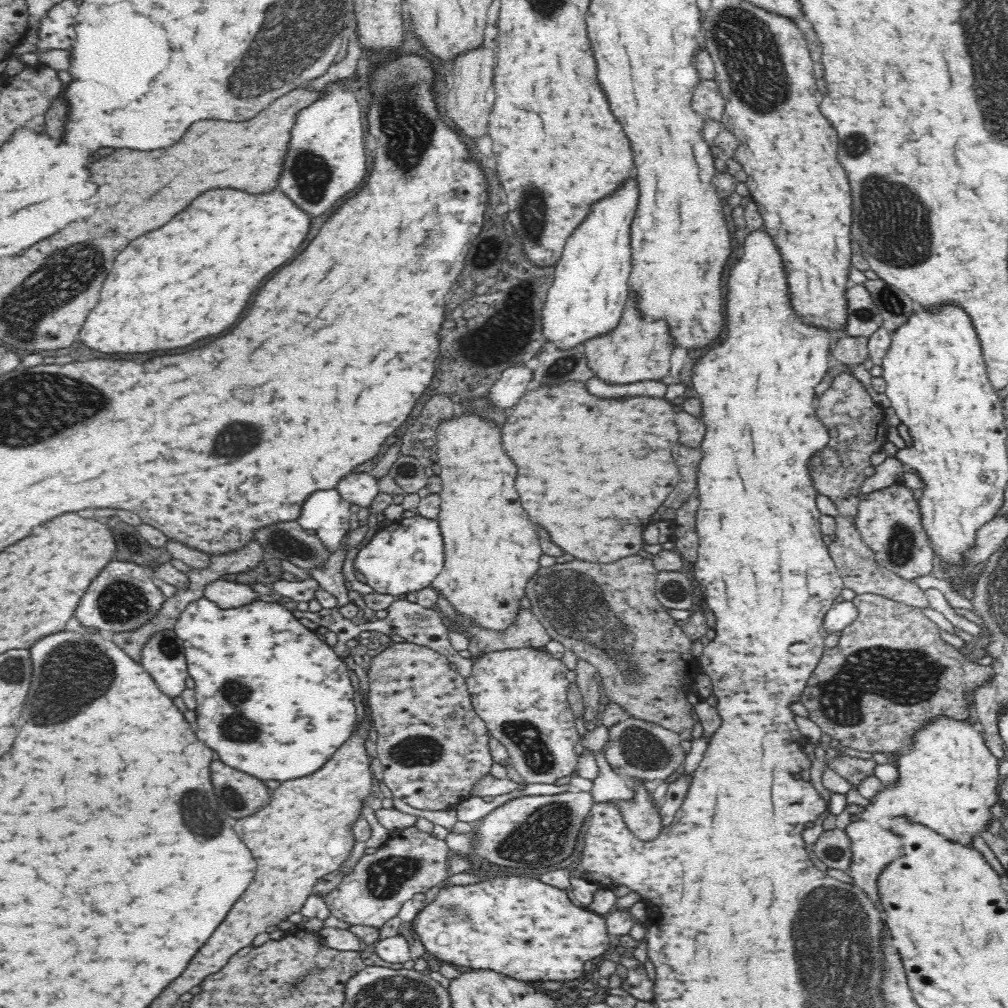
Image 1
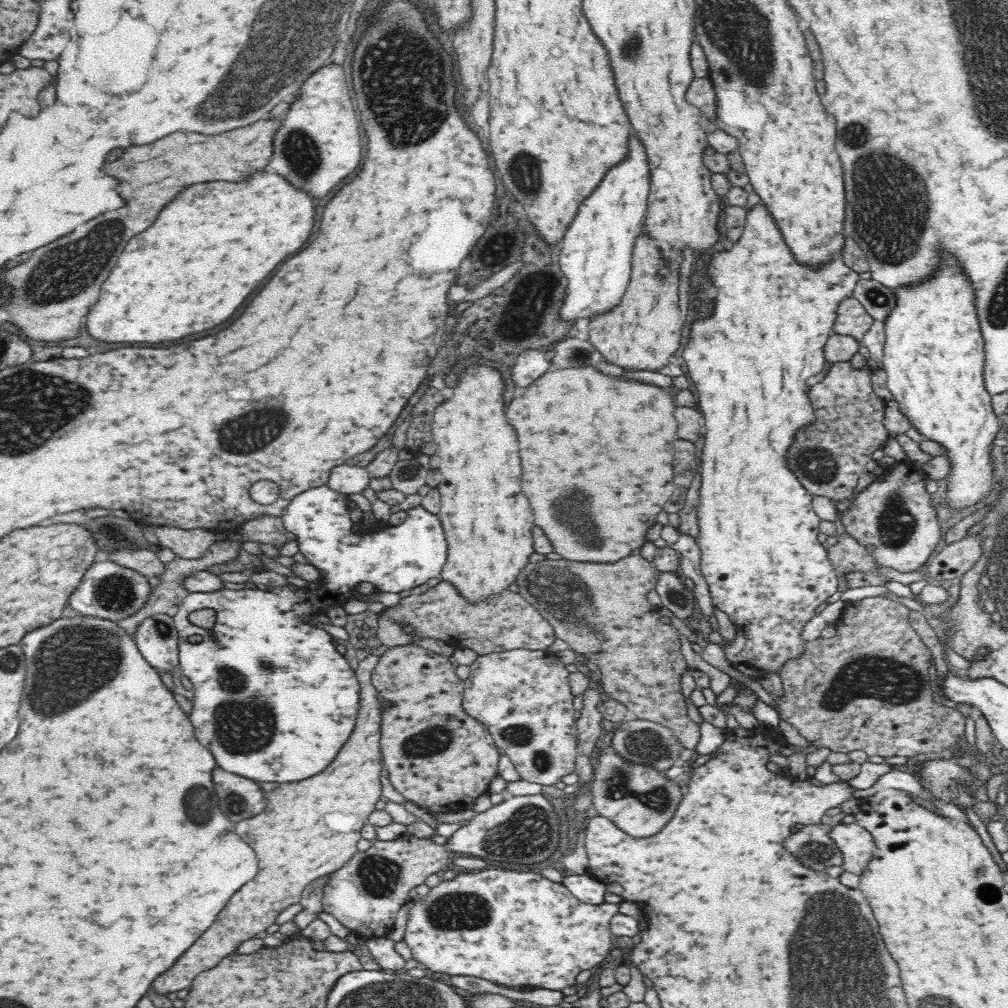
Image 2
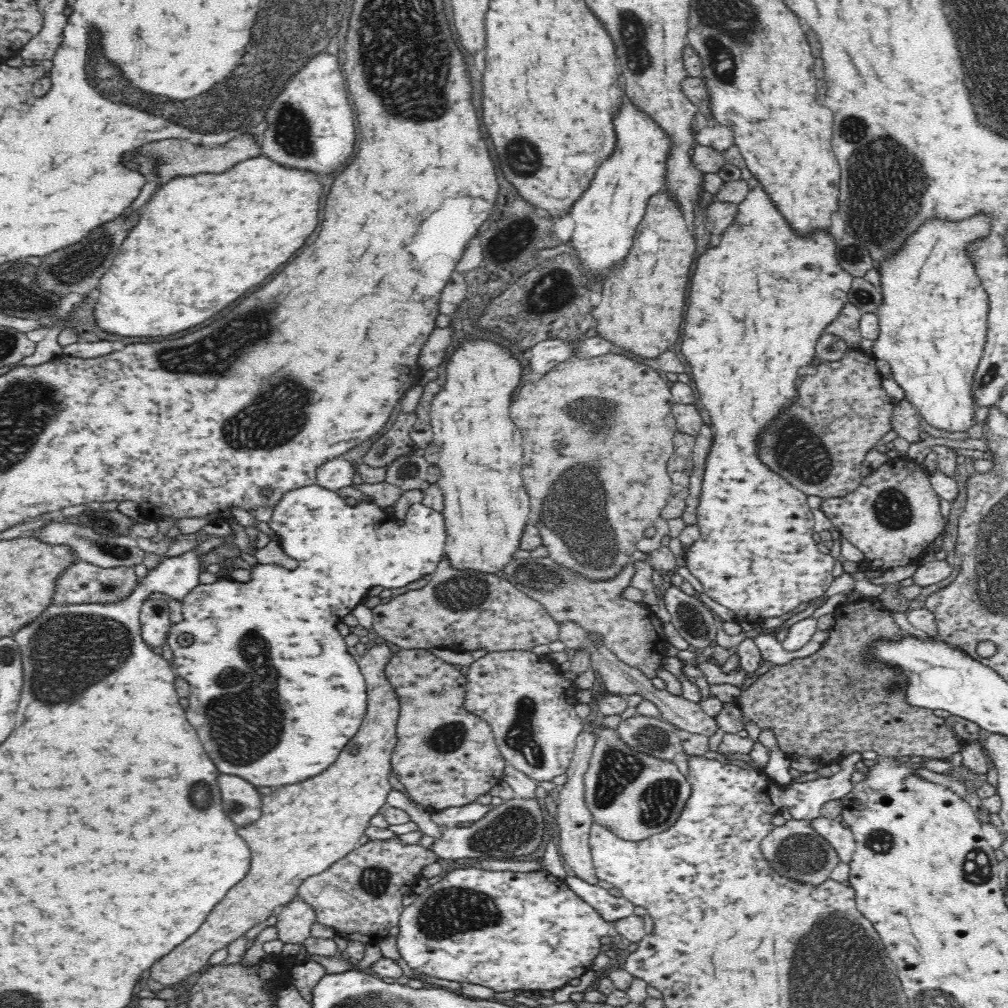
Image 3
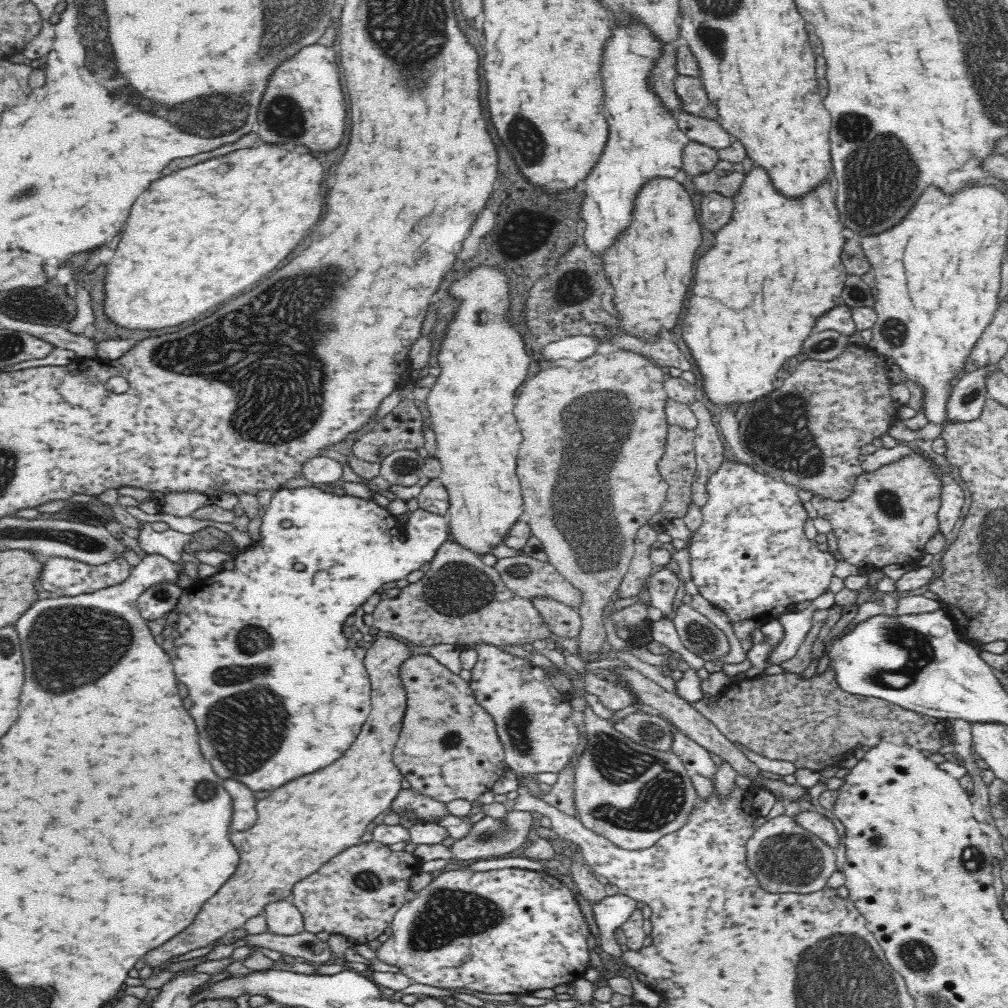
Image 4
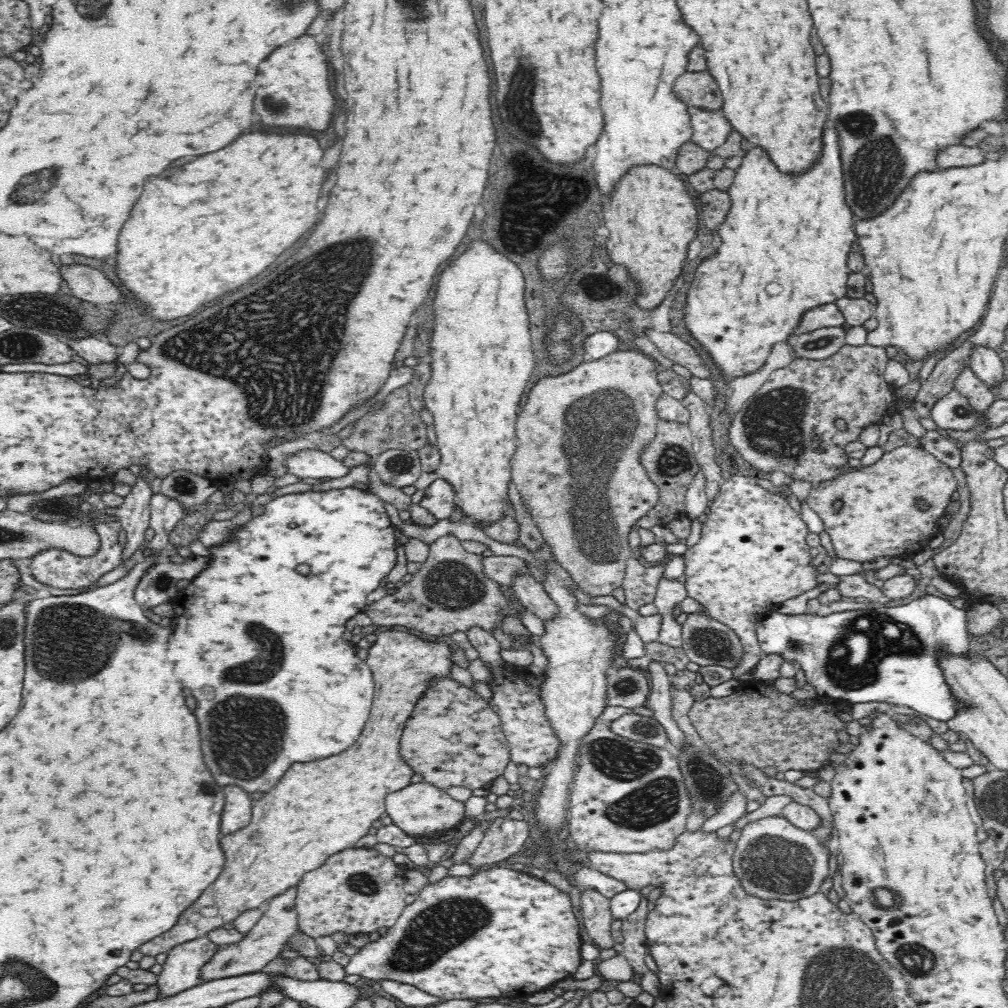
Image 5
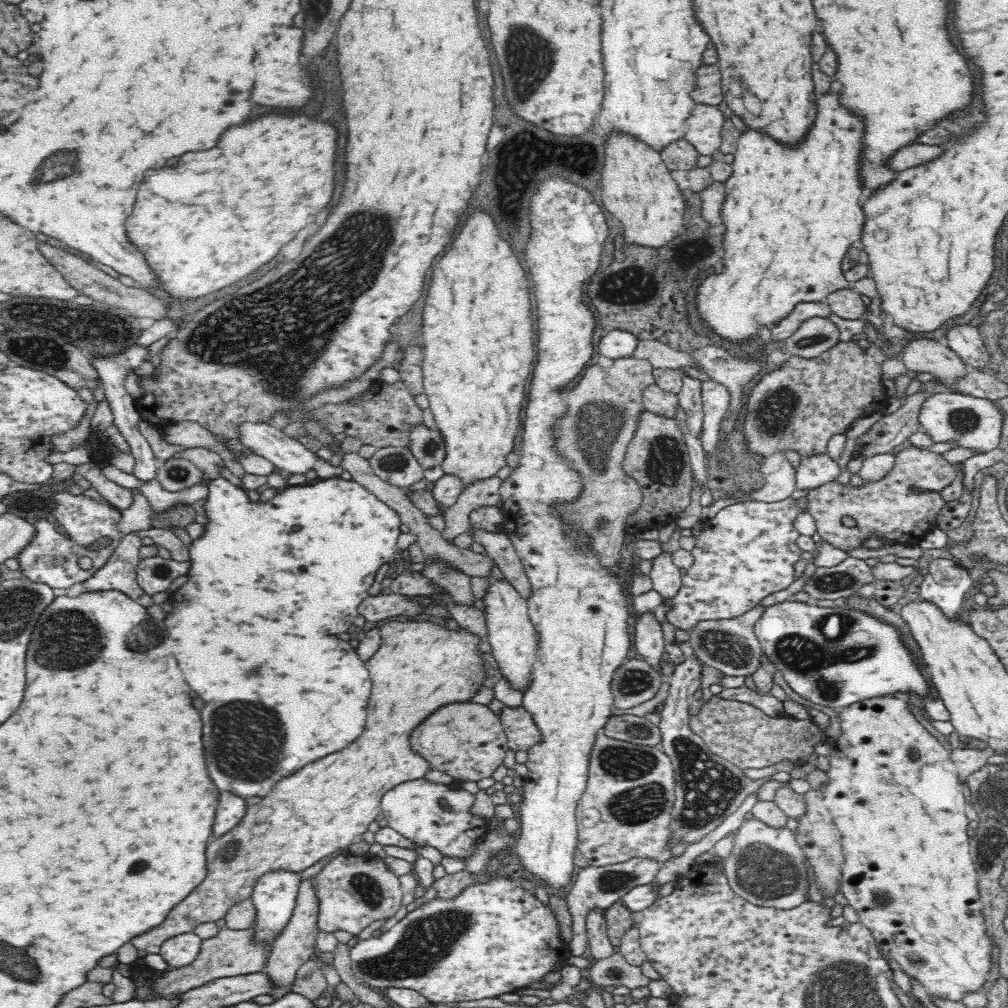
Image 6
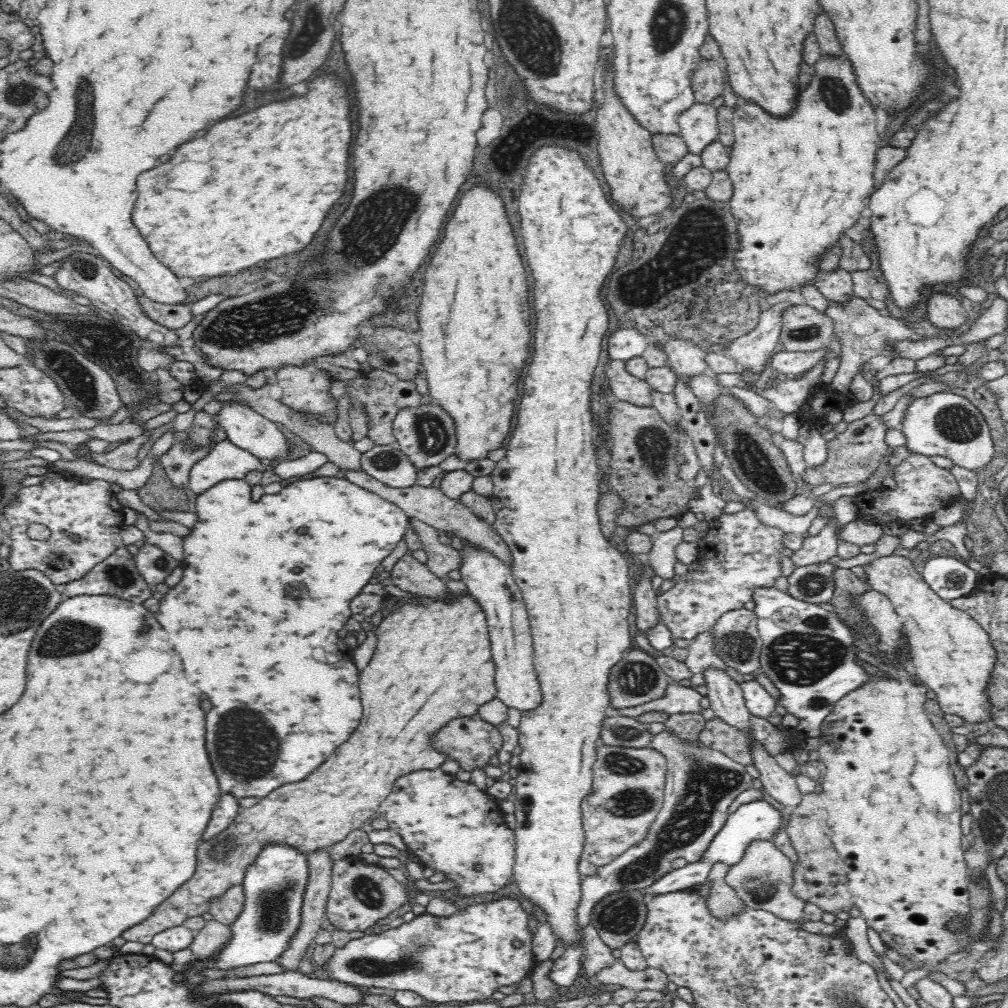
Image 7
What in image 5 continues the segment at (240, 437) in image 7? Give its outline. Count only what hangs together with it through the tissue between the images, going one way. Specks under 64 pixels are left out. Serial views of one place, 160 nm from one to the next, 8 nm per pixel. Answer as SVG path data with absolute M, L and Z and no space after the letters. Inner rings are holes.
M300 449L287 454L284 460L287 473L296 477L332 480L349 473L349 467L332 457L330 453L318 449Z

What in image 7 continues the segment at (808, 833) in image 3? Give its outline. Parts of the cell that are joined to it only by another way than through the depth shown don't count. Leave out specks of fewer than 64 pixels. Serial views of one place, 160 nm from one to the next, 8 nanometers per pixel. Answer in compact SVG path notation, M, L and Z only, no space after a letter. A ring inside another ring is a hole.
M754 841L752 846L748 846L742 862L729 868L726 873L726 883L734 888L738 897L744 901L745 906L757 911L768 911L776 917L790 921L790 923L806 922L804 919L804 905L800 898L792 892L793 863L788 856L784 856L774 842Z

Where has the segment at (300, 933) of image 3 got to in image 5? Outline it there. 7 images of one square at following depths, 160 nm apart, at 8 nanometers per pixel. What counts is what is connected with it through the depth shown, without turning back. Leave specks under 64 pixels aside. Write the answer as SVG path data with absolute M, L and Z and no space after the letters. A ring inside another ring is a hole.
M295 885L270 902L268 910L263 912L262 918L254 924L254 928L250 932L244 934L244 938L240 942L218 945L219 948L214 957L210 958L200 969L202 982L259 973L272 960L275 960L285 948L285 943L289 938L300 931L295 909L296 896L298 896L298 886Z

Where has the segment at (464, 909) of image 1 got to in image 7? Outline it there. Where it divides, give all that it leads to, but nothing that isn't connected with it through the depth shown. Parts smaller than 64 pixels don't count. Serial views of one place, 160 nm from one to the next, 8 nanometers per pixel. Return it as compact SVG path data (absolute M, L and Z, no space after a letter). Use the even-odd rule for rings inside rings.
M502 898L497 902L488 902L488 904L476 904L476 906L470 906L464 911L457 912L452 916L446 918L434 917L424 913L421 915L416 915L411 922L403 923L396 928L388 928L381 930L375 930L371 935L364 935L361 938L356 938L346 942L344 946L337 947L334 950L334 954L330 956L330 959L322 966L321 972L328 975L328 979L332 979L338 982L343 982L354 986L375 986L376 988L385 988L391 992L396 990L411 990L416 992L424 998L425 1001L430 1001L432 1004L437 1005L440 1003L449 1004L463 1004L463 1003L474 1003L479 1001L491 1000L494 990L500 988L500 986L510 986L516 984L519 980L522 980L524 976L530 974L531 970L535 966L535 957L532 953L532 937L535 929L528 918L528 914L524 912L520 902L518 900L510 900L510 898ZM514 942L522 942L522 946L514 946Z

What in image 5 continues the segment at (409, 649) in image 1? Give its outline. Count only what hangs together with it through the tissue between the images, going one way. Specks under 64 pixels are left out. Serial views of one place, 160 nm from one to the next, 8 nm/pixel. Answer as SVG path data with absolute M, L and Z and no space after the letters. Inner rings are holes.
M436 679L427 693L418 701L407 720L400 739L400 754L423 780L442 790L450 786L463 786L471 791L488 788L494 778L504 774L510 758L508 739L502 730L502 721L489 702L467 686L454 679Z

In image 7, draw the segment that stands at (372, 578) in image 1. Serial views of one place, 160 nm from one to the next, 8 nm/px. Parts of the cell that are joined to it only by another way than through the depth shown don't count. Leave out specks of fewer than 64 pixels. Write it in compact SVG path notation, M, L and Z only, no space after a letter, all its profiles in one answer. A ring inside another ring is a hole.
M338 475L332 478L313 477L308 480L298 480L285 486L277 494L264 494L260 500L254 502L251 497L251 484L244 479L230 479L212 485L208 490L196 497L197 523L191 528L187 538L183 540L184 554L184 576L180 584L170 588L170 592L160 600L160 610L154 614L156 620L166 628L166 630L186 630L188 626L194 632L194 640L188 642L188 634L178 636L178 644L172 646L174 650L180 652L182 660L186 662L188 668L186 676L188 680L196 682L196 686L208 696L212 702L212 710L206 714L206 742L208 742L208 752L212 766L216 770L220 790L234 795L237 799L246 796L264 797L270 792L287 784L303 781L306 776L310 776L318 766L330 758L336 746L346 742L350 732L356 730L360 724L360 688L358 688L358 674L356 666L350 658L348 646L338 640L338 630L342 630L346 620L352 615L350 602L354 596L362 593L362 587L368 584L372 578L376 566L396 548L396 544L404 539L405 530L408 526L408 516L393 502L382 498L380 495L362 489L352 482L345 480Z

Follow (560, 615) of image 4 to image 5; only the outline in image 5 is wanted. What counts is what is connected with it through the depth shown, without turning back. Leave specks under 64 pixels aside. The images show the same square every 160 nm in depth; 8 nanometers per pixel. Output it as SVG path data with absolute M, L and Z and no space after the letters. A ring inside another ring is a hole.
M518 572L512 578L511 586L523 606L532 610L542 621L548 621L557 614L556 604L548 597L542 583L537 582L531 575Z

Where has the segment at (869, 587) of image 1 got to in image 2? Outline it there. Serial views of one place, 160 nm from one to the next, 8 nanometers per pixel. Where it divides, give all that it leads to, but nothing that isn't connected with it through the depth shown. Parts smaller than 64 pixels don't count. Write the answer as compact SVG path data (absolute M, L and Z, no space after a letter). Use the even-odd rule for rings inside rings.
M847 533L838 536L836 544L827 547L827 554L837 574L851 582L851 588L880 586L887 581L872 570L877 564L874 557Z

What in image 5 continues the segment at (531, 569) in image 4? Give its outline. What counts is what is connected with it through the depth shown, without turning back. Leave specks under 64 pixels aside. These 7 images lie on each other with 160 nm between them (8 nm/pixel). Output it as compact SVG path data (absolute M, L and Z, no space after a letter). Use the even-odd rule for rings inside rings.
M495 553L491 556L480 555L480 562L482 562L486 578L496 581L500 585L511 586L512 578L518 572L525 572L525 574L530 572L524 564L524 559L517 556L498 556Z

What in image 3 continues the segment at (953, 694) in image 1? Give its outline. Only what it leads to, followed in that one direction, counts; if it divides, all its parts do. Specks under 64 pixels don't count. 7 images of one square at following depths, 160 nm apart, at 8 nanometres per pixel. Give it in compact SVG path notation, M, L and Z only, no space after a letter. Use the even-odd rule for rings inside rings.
M862 598L860 601L845 602L840 605L834 611L834 615L836 623L834 627L830 629L830 637L825 642L825 645L822 645L818 651L806 658L791 660L785 665L774 665L772 669L759 676L756 682L750 684L750 686L745 689L740 689L739 696L733 700L733 702L736 703L741 711L740 720L742 725L745 726L748 722L753 722L758 726L760 732L766 729L768 729L768 731L774 731L776 745L778 745L781 751L786 753L788 758L808 757L812 759L812 761L816 761L816 764L831 764L836 760L839 761L839 759L846 757L848 754L865 750L874 750L877 754L887 756L920 756L920 758L925 758L926 760L946 760L955 752L960 751L964 744L959 741L956 734L946 726L946 719L934 715L934 711L918 709L906 703L906 699L904 699L904 675L902 675L902 673L898 673L894 667L884 665L884 663L880 663L880 661L870 661L868 663L868 661L862 659L864 648L866 648L872 640L876 640L876 638L891 638L891 640L896 640L896 638L902 636L903 630L894 624L894 620L892 620L892 616L890 615L890 610L888 610L880 600Z

